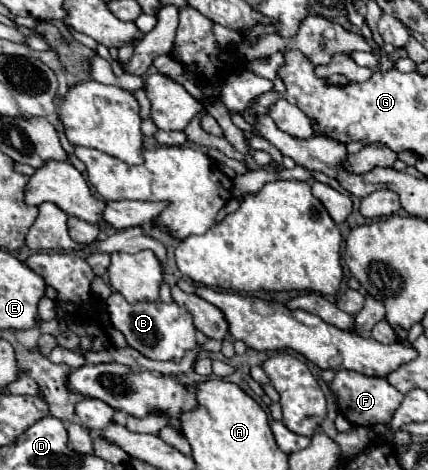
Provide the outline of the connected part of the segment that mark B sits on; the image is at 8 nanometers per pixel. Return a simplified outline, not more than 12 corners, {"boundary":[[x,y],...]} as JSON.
{"boundary":[[105,301],[127,345],[157,361],[195,349],[193,319],[177,303]]}

